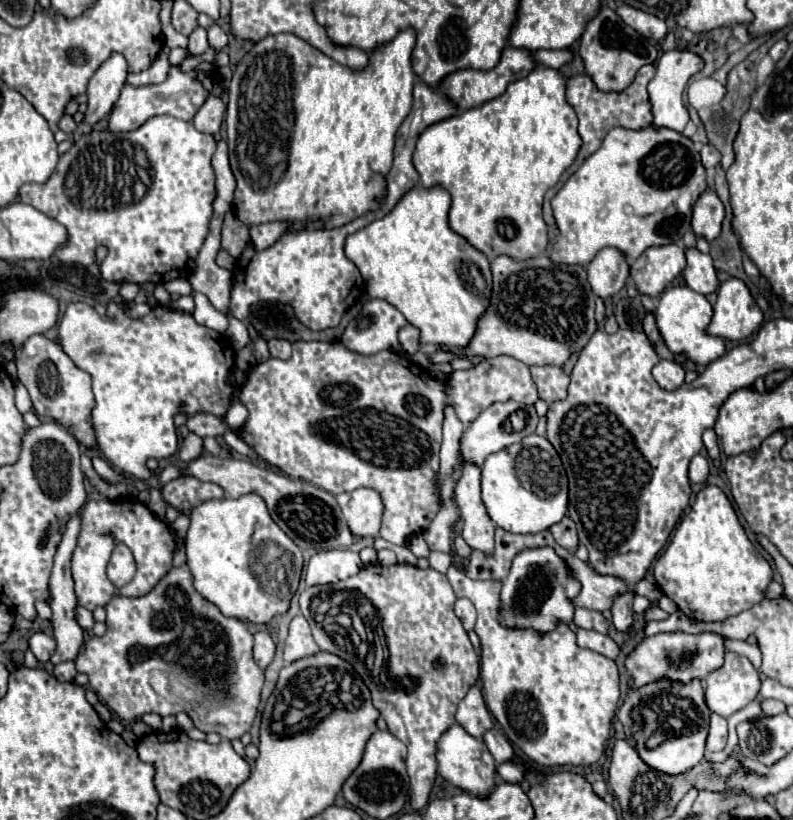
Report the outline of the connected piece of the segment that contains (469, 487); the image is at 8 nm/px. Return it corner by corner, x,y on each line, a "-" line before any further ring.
459,456
461,478
455,488
455,498
461,510
465,542
481,552
493,552
493,532
495,524
489,518
481,500
481,468
477,464
465,462

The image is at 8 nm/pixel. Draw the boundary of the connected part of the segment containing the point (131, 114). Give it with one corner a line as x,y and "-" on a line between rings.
201,62
191,72
181,72
179,66
171,66
169,74
167,74
167,80
161,82
161,84
149,84
149,86
129,86
129,84
125,84
119,100
115,102
115,106
111,110
109,130
111,132
131,132
131,130
139,128
151,116
159,116
159,114
169,114
169,116
175,116
175,118
181,118
181,120
193,120
197,110
209,98
209,90
205,90
201,80
199,80
199,72
205,72
205,70
217,70
217,66
211,64
211,62

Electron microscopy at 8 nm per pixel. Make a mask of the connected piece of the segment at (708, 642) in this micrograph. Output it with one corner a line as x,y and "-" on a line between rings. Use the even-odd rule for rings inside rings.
661,632
655,636
643,636
635,648
625,656
625,668
629,672
633,688
641,688
649,682
657,680
671,680
687,684
693,678
705,680
705,676
723,664
723,640
719,634
701,632
701,634
687,634
687,632

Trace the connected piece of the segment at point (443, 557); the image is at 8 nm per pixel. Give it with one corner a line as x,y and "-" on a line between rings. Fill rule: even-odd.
431,552
429,564
431,564
437,572
447,572
447,568
449,568
449,564
451,564
451,556
449,556
449,554
443,554
443,552

